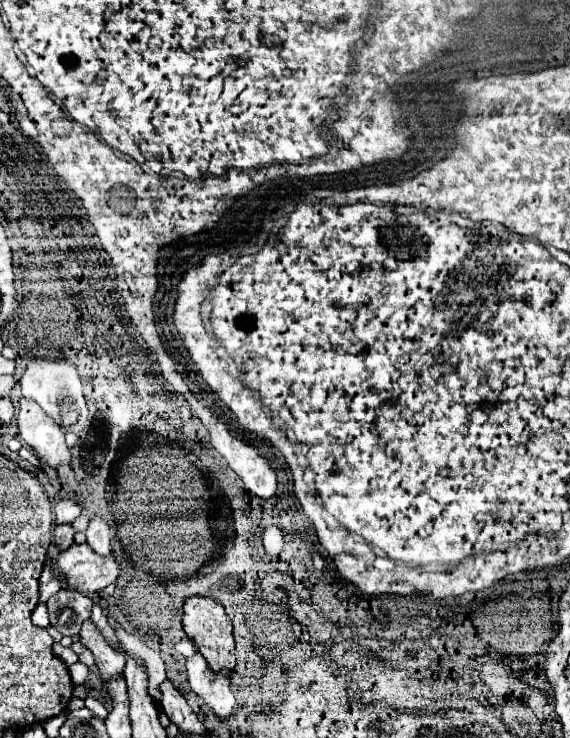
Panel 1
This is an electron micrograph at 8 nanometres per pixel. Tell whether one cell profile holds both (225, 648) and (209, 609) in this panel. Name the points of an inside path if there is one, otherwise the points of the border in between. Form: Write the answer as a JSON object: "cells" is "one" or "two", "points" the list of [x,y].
{"cells":"one","points":[[215,630]]}

